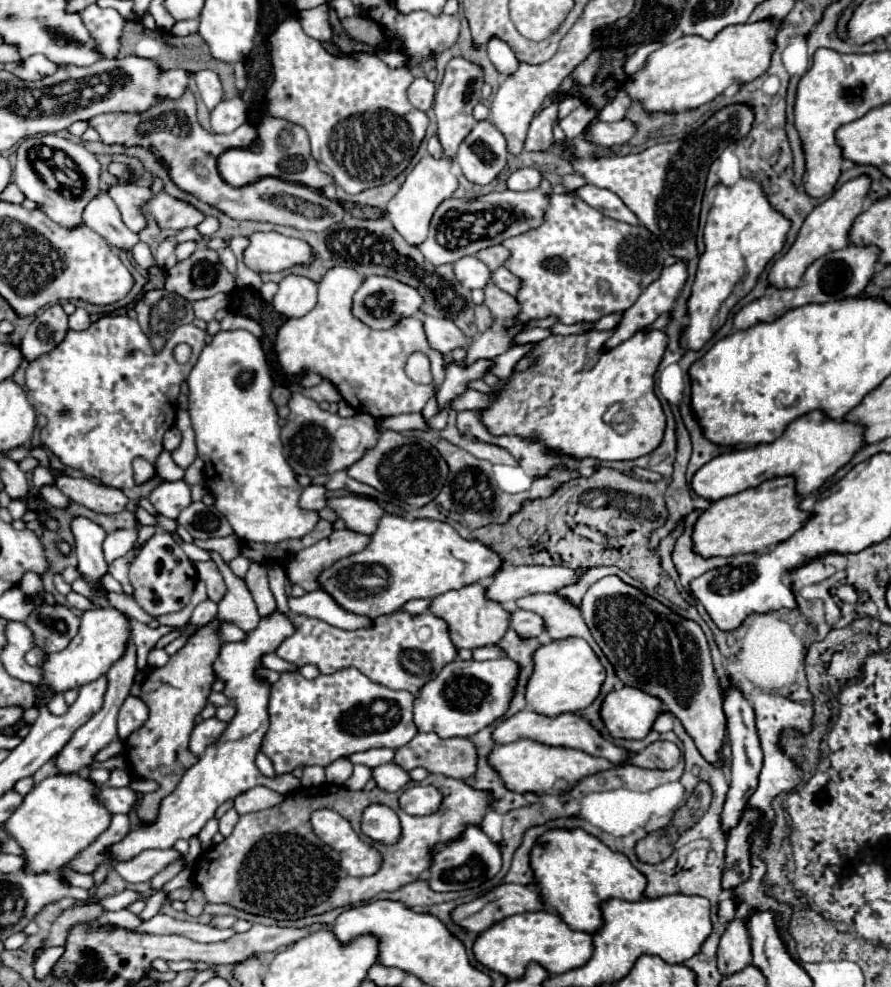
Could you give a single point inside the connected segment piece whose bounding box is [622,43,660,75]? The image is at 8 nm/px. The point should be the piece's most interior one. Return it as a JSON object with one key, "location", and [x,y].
{"location":[635,62]}

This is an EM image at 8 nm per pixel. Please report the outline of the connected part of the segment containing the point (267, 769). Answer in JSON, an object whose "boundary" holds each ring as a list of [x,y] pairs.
{"boundary":[[[258,753],[256,755],[256,767],[266,775],[266,777],[274,777],[274,767],[272,767],[272,761],[264,755],[264,753]]]}

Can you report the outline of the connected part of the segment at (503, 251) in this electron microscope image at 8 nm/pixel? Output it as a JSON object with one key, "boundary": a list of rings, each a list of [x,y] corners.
{"boundary":[[[492,245],[492,247],[486,247],[486,249],[478,251],[474,257],[484,261],[490,269],[498,269],[510,257],[510,251],[506,247],[502,247],[502,245]]]}

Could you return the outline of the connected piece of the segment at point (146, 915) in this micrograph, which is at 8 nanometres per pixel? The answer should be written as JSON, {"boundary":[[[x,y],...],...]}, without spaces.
{"boundary":[[[156,891],[156,893],[146,901],[144,911],[138,915],[140,921],[148,921],[148,919],[152,919],[152,917],[158,913],[158,909],[160,909],[162,903],[170,903],[170,901],[166,899],[166,893],[164,893],[164,891]]]}

